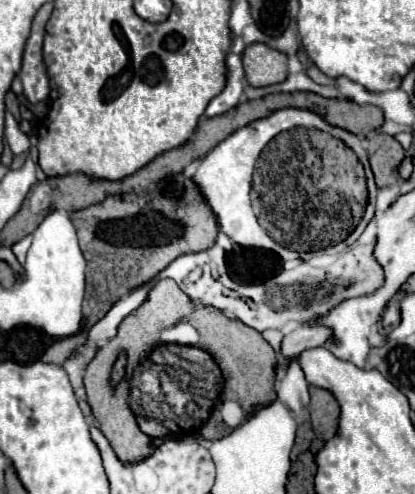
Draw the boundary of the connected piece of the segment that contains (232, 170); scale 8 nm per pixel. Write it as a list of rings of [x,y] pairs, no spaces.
[[[282,108],[280,112],[272,112],[272,116],[254,120],[252,124],[238,128],[234,134],[230,134],[226,140],[222,140],[200,164],[198,172],[194,174],[194,182],[200,186],[200,190],[204,192],[208,204],[212,206],[220,230],[226,232],[232,242],[240,244],[240,246],[248,246],[248,248],[263,248],[272,250],[272,252],[284,252],[284,248],[280,248],[280,244],[276,244],[266,234],[266,230],[260,226],[260,222],[254,214],[254,208],[250,206],[250,196],[248,196],[248,184],[252,182],[252,172],[254,172],[254,164],[262,152],[262,148],[272,140],[272,136],[296,128],[296,126],[304,126],[304,128],[320,128],[326,132],[332,132],[336,138],[340,138],[344,144],[348,144],[348,148],[352,148],[360,160],[364,160],[366,150],[360,142],[360,138],[352,132],[344,132],[344,128],[330,126],[328,122],[324,122],[322,116],[310,112],[310,110],[300,110],[300,108]]]

